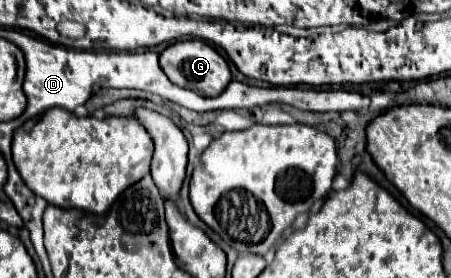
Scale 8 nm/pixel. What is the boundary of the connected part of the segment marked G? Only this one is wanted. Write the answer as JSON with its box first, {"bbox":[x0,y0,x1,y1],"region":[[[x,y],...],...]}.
{"bbox":[159,38,231,96],"region":[[[197,38],[181,40],[181,42],[167,46],[159,54],[159,62],[161,62],[163,72],[167,74],[167,78],[173,84],[177,84],[181,88],[189,88],[201,96],[217,96],[231,82],[231,70],[229,70],[229,64],[225,62],[225,58],[213,46],[209,46],[207,42],[197,40]]]}

